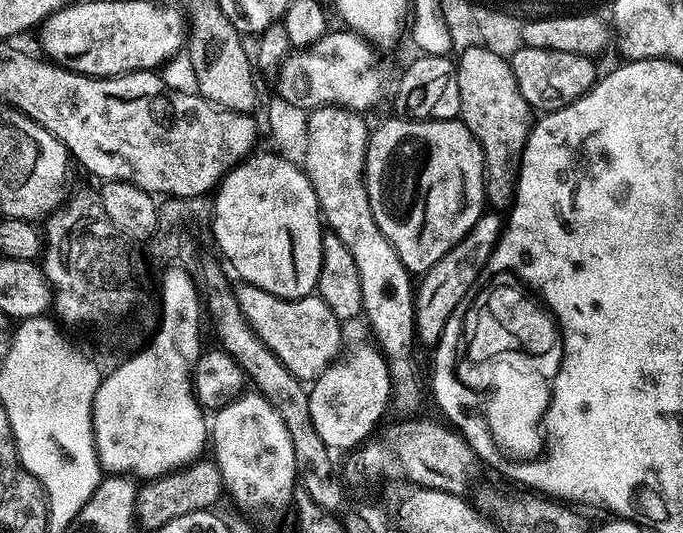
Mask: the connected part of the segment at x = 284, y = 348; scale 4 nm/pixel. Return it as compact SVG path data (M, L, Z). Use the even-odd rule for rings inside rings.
M243 282L235 285L238 306L245 316L254 335L268 347L287 368L296 368L296 348L332 348L332 344L342 344L342 324L313 294L301 300L284 300L253 284Z

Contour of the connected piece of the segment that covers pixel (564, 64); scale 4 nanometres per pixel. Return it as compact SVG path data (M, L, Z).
M520 46L520 49L510 56L510 63L518 88L522 90L522 96L526 98L528 105L534 110L543 110L545 113L557 112L559 108L564 108L578 98L588 95L598 79L597 61L593 57L566 54L562 50Z

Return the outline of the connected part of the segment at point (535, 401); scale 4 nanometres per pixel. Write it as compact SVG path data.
M520 348L466 351L472 355L472 360L478 361L478 367L472 372L463 373L465 385L477 389L492 387L492 401L483 402L482 411L493 442L505 457L516 462L528 460L528 452L536 452L536 420L540 420L540 408L546 402L544 381L540 379L538 368L532 368L524 356L516 356Z

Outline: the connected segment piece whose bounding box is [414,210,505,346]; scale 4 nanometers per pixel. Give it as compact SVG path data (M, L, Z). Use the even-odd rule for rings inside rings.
M496 210L485 211L483 216L474 222L474 226L433 268L423 273L421 282L415 289L416 298L416 340L419 343L434 346L442 338L446 330L446 322L450 322L450 314L465 302L464 295L476 284L480 271L488 268L488 260L496 250L496 244L502 238L505 221Z

